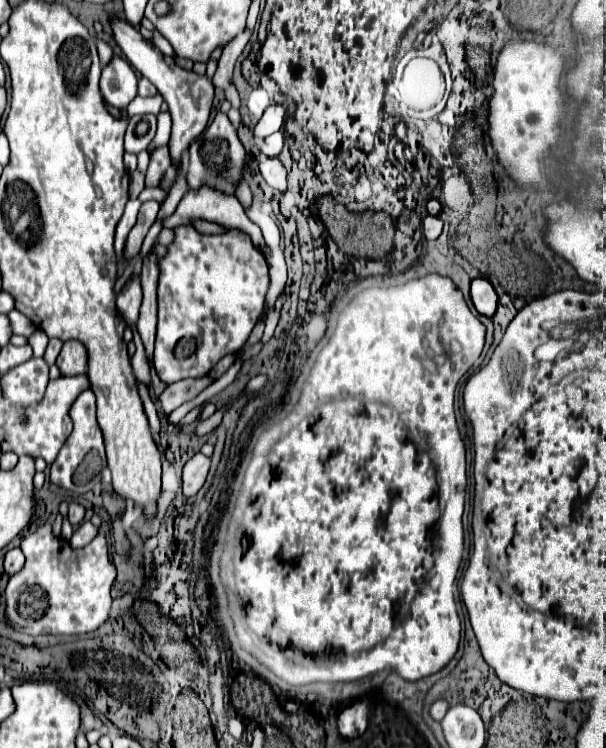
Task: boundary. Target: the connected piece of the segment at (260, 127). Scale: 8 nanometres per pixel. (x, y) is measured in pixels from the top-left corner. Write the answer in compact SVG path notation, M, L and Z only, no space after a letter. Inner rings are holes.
M270 105L264 111L264 115L260 117L260 121L254 125L254 129L252 129L254 137L264 139L264 137L280 131L282 125L284 125L284 115L286 115L286 111L284 111L282 105Z

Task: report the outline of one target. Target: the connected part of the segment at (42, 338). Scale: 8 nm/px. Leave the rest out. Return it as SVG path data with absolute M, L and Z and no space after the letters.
M36 329L28 338L28 343L33 349L33 358L43 357L49 338L40 329Z

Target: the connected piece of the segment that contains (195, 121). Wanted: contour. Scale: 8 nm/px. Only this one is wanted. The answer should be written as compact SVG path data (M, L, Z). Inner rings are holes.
M112 19L112 29L114 29L114 39L118 43L118 47L122 49L124 57L130 61L130 65L146 75L146 79L152 81L152 85L158 89L158 93L164 97L164 101L168 103L168 111L172 115L172 137L170 137L170 155L174 165L180 165L184 151L188 149L188 145L206 129L208 125L208 117L210 117L210 109L212 109L212 99L214 99L214 85L212 79L204 77L204 75L194 75L182 67L178 67L174 63L172 57L162 55L154 43L146 41L138 29L134 29L130 23L120 21L120 19Z

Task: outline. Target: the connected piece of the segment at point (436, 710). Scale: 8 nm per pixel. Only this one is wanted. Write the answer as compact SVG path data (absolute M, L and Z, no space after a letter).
M438 699L438 701L434 701L434 703L430 705L430 717L432 717L434 721L442 721L442 717L446 715L446 711L448 711L448 703L442 701L442 699Z

